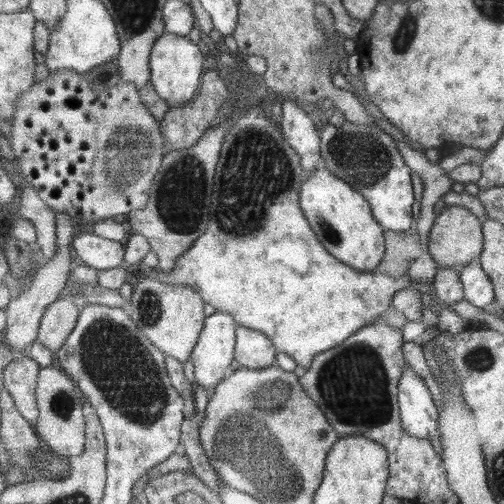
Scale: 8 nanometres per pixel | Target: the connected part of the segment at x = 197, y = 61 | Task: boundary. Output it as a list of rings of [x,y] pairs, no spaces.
[[[167,32],[158,39],[151,60],[153,70],[151,82],[158,89],[160,96],[173,107],[189,103],[194,96],[194,90],[200,88],[200,76],[202,76],[204,58],[198,46],[192,44],[189,36]]]

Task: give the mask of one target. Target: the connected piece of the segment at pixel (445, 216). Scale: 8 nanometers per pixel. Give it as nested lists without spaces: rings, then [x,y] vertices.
[[[446,205],[436,218],[430,229],[428,252],[439,267],[454,268],[459,272],[463,266],[470,264],[476,256],[481,255],[484,246],[483,219],[479,219],[467,208],[456,205]]]

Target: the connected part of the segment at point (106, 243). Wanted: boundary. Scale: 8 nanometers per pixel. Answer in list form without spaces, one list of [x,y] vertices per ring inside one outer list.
[[[84,228],[73,246],[82,263],[101,271],[118,268],[127,260],[127,247],[122,242],[104,238],[91,228]]]

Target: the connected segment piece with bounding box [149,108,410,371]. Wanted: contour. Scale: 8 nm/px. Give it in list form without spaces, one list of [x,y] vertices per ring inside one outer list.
[[[253,108],[241,117],[235,118],[231,125],[230,131],[227,133],[226,140],[222,144],[222,152],[219,154],[220,162],[216,166],[216,206],[212,212],[212,226],[207,226],[206,232],[200,236],[192,248],[188,250],[183,257],[178,260],[178,265],[172,272],[161,271],[157,272],[155,269],[149,273],[150,277],[154,277],[160,281],[170,284],[185,284],[195,287],[197,291],[204,297],[204,302],[212,304],[216,311],[226,312],[226,314],[233,315],[236,322],[240,326],[251,327],[252,330],[258,330],[265,334],[272,340],[272,344],[276,346],[277,350],[288,354],[297,364],[300,371],[308,369],[316,354],[326,352],[326,350],[334,349],[334,346],[342,344],[348,336],[356,333],[356,331],[364,328],[364,326],[373,323],[385,314],[386,310],[392,304],[392,295],[397,290],[410,287],[410,277],[408,274],[397,279],[385,274],[378,274],[374,272],[357,271],[346,264],[342,264],[338,258],[334,258],[332,254],[324,250],[324,246],[316,240],[314,230],[310,228],[308,220],[304,218],[300,206],[298,206],[298,198],[300,198],[300,186],[304,184],[304,178],[308,178],[308,174],[302,170],[300,166],[300,158],[296,151],[290,146],[282,135],[280,127],[271,118],[269,119],[266,112],[261,108]]]

